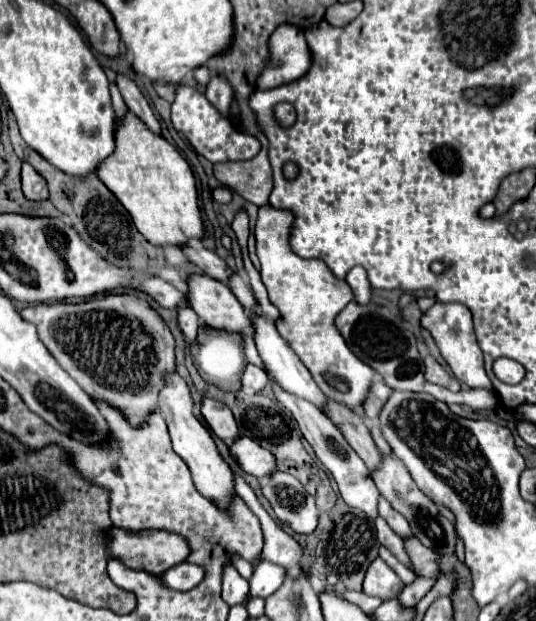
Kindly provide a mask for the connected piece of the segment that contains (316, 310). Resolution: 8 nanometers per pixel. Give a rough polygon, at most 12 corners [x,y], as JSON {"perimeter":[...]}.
{"perimeter":[[258,211],[276,329],[324,395],[362,415],[376,371],[334,317],[352,289],[288,243],[294,215]]}

